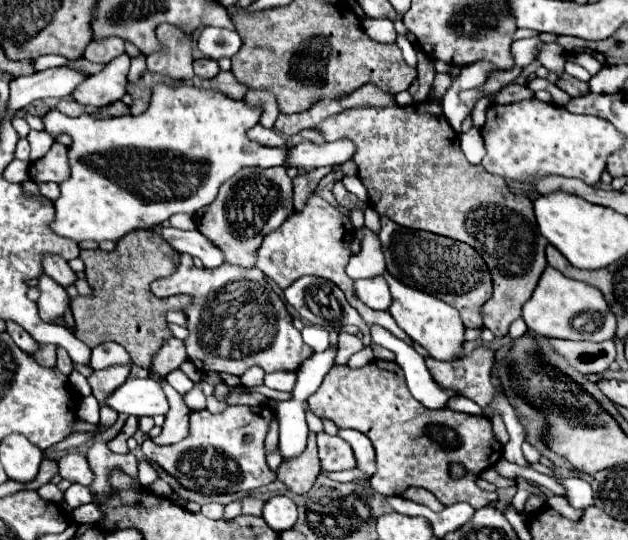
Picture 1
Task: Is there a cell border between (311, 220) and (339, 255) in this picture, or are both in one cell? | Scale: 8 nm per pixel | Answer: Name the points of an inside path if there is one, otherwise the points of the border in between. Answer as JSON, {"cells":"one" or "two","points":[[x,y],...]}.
{"cells":"one","points":[[323,240]]}

